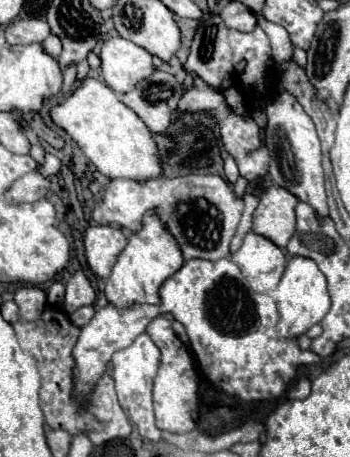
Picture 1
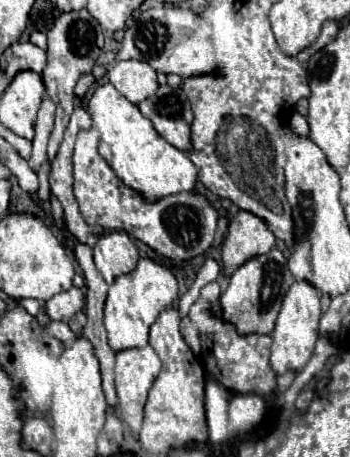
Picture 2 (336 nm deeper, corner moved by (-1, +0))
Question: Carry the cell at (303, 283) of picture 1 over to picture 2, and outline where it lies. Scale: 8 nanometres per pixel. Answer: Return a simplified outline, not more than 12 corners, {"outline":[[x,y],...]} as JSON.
{"outline":[[295,281],[273,329],[271,367],[301,371],[313,355],[319,291]]}

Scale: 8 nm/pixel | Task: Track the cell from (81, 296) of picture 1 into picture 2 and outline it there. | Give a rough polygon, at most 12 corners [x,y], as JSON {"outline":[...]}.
{"outline":[[79,287],[61,291],[45,303],[53,321],[69,321],[85,307]]}

